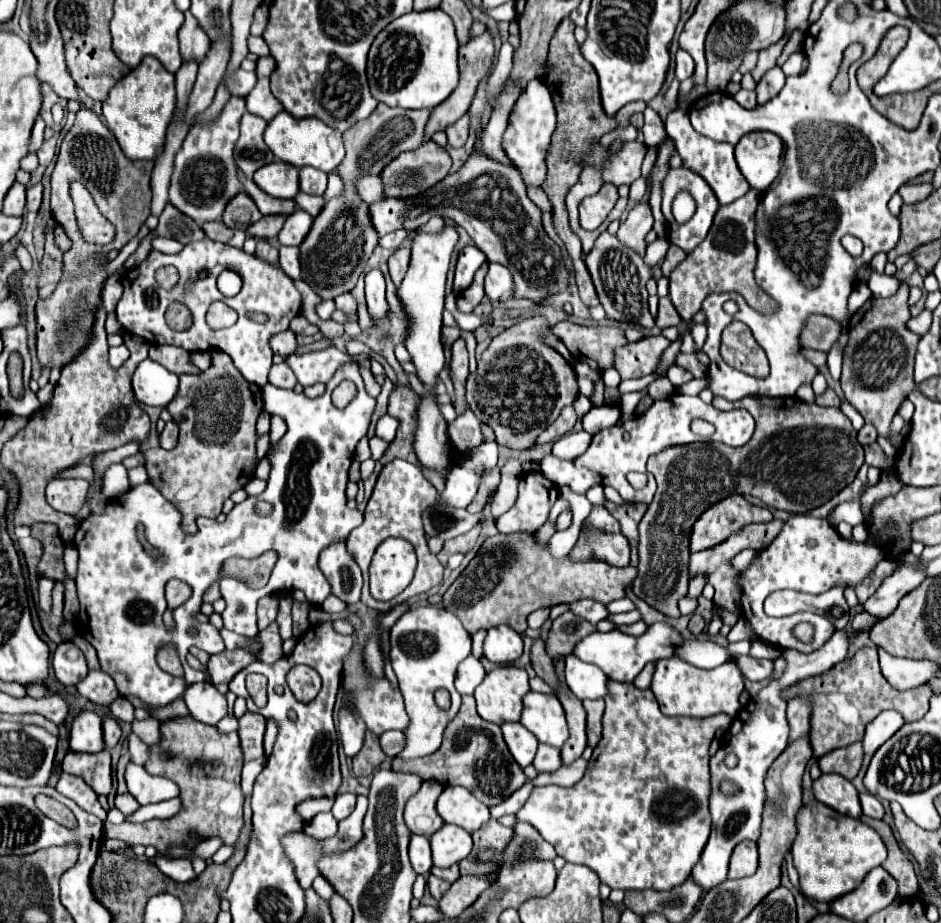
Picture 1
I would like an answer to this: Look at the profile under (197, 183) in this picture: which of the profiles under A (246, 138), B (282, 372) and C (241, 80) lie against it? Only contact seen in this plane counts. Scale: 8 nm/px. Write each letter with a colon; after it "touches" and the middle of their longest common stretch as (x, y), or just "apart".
A: touches (236, 142)
B: apart
C: touches (238, 95)

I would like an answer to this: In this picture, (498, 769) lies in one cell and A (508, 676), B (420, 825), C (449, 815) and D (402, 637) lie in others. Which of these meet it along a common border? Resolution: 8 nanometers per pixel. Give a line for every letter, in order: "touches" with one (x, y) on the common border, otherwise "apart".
A: touches (480, 716)
B: touches (436, 781)
C: touches (469, 792)
D: touches (441, 741)

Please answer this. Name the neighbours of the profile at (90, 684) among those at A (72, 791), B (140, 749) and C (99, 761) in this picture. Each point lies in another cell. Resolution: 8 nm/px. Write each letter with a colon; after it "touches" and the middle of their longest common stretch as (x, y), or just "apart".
A: apart
B: apart
C: apart

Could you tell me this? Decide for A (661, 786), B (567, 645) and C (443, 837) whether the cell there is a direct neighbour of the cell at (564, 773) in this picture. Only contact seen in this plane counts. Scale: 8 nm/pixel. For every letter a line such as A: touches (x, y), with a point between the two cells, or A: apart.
A: touches (566, 786)
B: apart
C: apart

